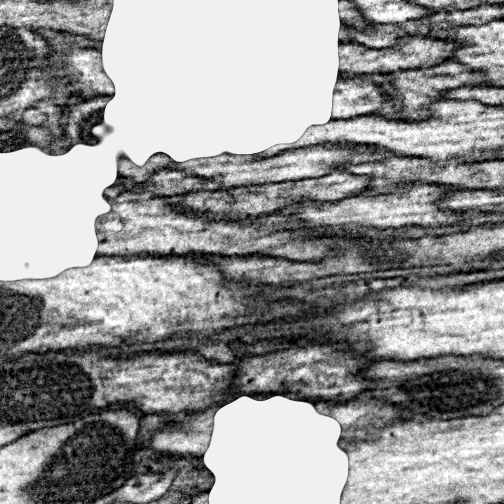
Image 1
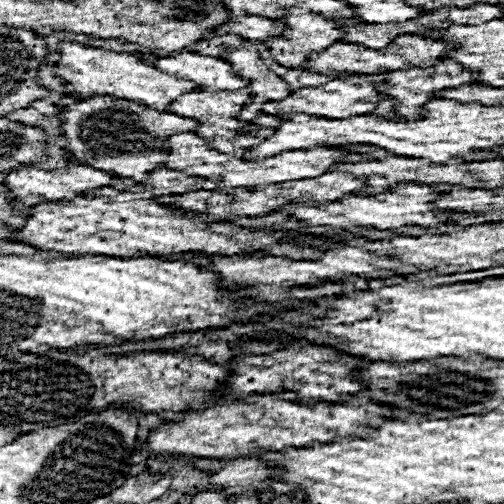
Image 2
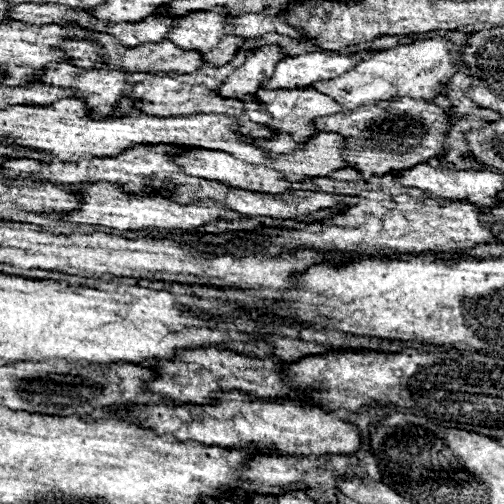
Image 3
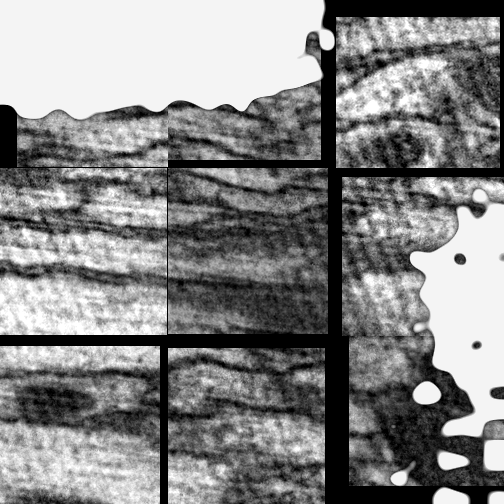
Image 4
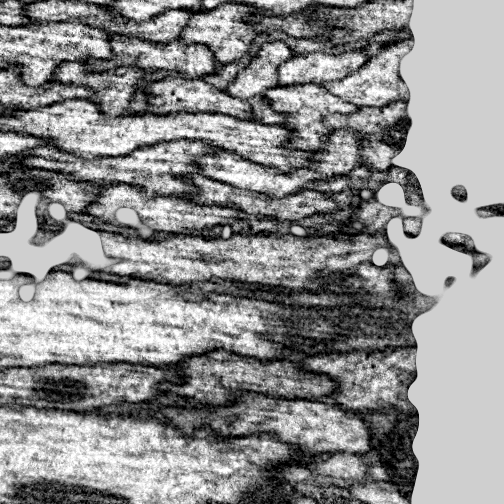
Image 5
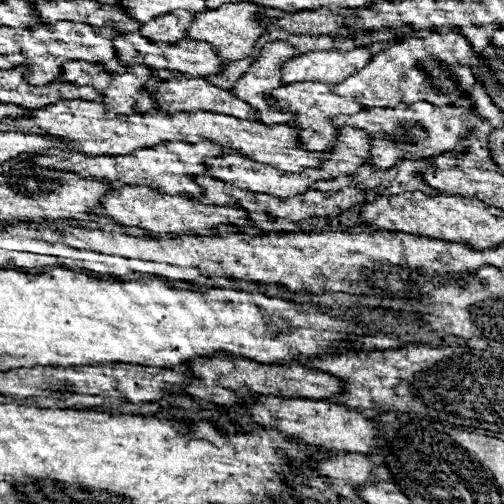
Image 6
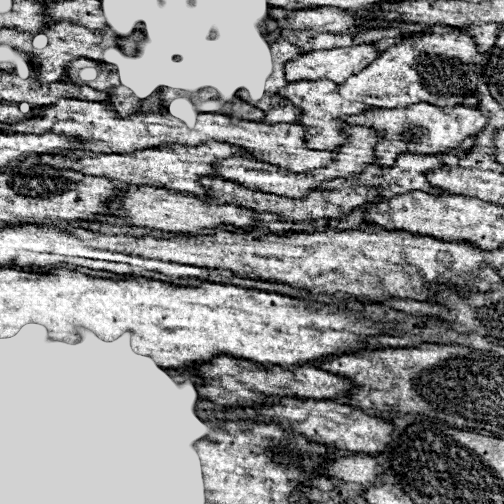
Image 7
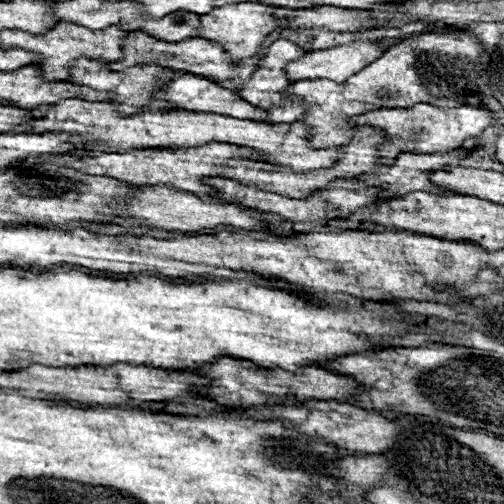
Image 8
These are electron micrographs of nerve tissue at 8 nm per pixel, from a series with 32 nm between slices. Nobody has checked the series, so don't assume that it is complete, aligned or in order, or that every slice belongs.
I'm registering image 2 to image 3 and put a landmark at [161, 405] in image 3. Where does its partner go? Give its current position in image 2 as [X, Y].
[342, 405]

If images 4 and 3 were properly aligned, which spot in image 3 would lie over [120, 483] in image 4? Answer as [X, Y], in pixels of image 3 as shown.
[128, 473]

